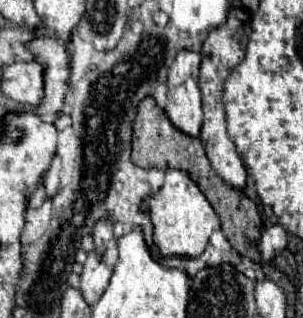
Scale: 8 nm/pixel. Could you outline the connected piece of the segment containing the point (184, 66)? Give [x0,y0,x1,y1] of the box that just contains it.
[166,50,202,138]

